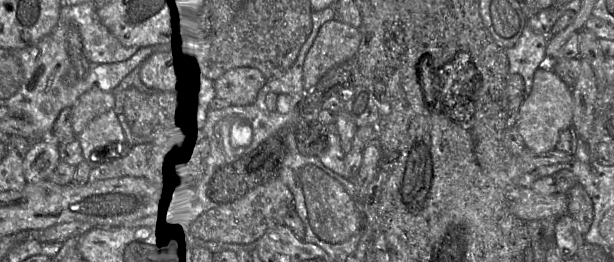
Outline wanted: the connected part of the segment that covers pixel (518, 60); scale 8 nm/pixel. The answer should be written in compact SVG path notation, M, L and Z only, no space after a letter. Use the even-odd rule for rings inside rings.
M527 24L517 43L506 50L509 74L519 74L525 84L523 96L528 97L533 86L534 73L548 65L546 46L548 36L534 32Z

